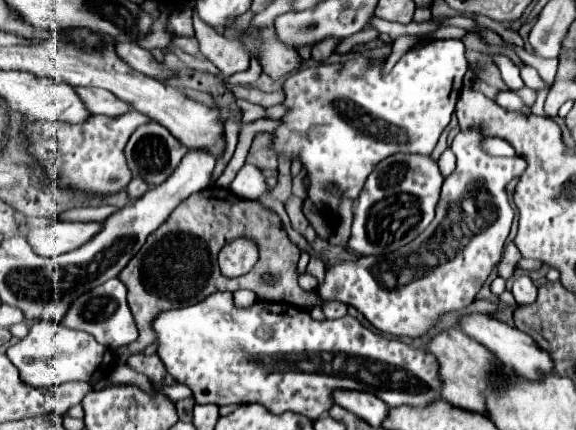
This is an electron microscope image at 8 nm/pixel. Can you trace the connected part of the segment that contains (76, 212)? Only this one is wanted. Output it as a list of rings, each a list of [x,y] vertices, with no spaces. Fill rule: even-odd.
[[[101,205],[101,207],[73,207],[69,211],[63,211],[59,219],[63,221],[105,221],[111,213],[115,213],[117,207]]]

